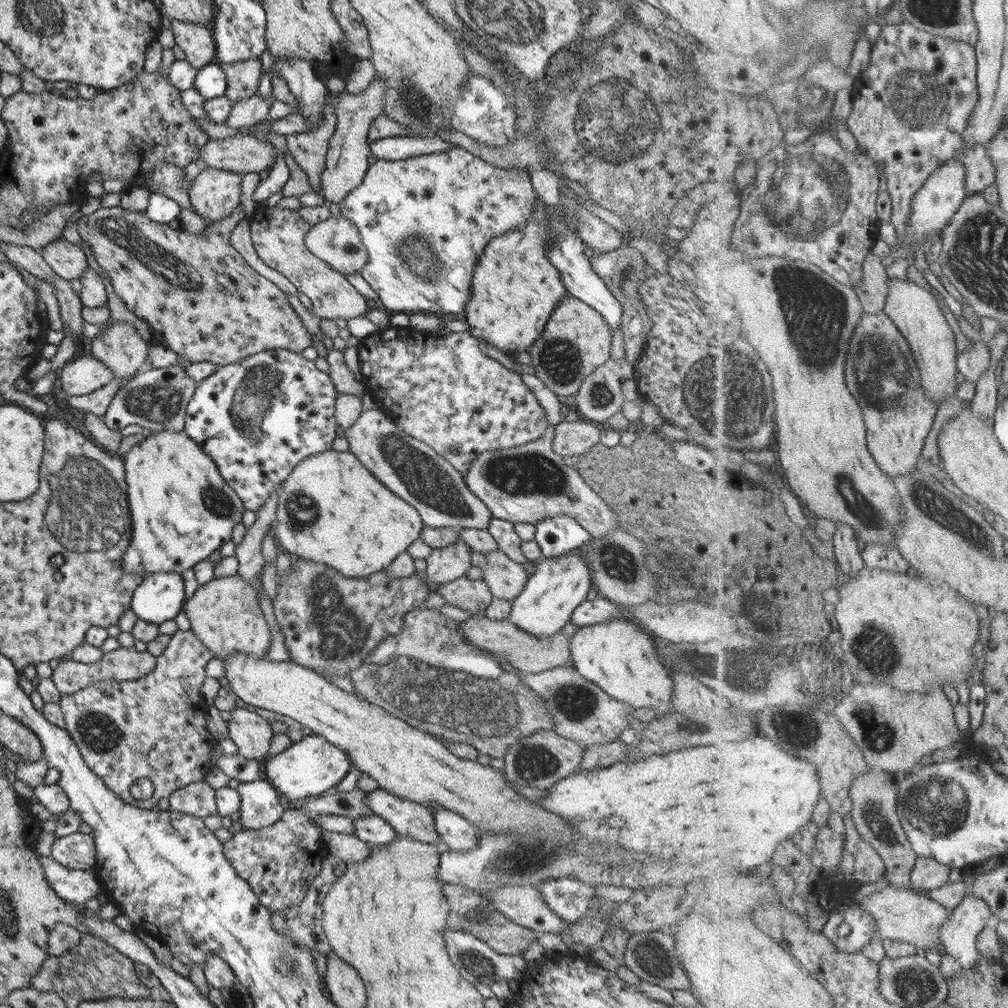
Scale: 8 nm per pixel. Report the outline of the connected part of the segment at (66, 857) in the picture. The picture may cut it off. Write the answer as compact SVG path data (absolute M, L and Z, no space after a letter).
M79 831L54 838L50 846L51 858L73 870L96 868L94 842L91 834Z

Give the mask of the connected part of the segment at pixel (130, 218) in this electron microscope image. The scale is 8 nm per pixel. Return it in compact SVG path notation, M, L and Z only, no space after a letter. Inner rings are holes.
M240 204L233 209L233 212L214 222L207 225L203 236L195 236L195 234L187 234L185 231L178 229L171 229L167 226L167 223L158 223L153 220L149 220L144 211L130 212L121 207L99 207L89 215L83 216L78 220L77 234L79 234L80 244L87 244L95 262L105 271L109 277L109 282L114 288L114 292L124 302L127 310L133 312L133 314L146 322L151 330L152 339L149 341L151 344L162 345L169 350L173 350L177 354L176 362L181 366L187 367L193 363L210 362L216 365L231 364L233 362L239 362L246 356L251 356L257 352L271 350L271 349L287 349L289 352L300 353L307 346L312 346L312 340L310 334L306 331L306 328L302 327L299 317L295 314L295 311L291 309L291 305L287 303L285 299L285 293L279 290L270 280L267 280L264 276L261 276L258 272L255 272L251 268L243 257L229 244L229 235L235 228L235 225L243 218L243 211L241 211Z

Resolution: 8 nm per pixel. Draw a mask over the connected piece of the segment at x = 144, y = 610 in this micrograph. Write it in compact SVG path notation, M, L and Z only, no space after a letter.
M152 573L143 577L130 598L130 609L139 620L161 624L180 612L184 584L179 573Z

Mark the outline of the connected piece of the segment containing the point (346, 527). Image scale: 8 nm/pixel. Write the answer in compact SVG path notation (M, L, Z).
M327 450L307 456L299 462L277 493L277 509L270 534L283 552L313 562L323 562L344 577L367 577L385 570L386 566L407 546L417 540L424 526L413 506L399 500L383 484L379 484L353 454Z

